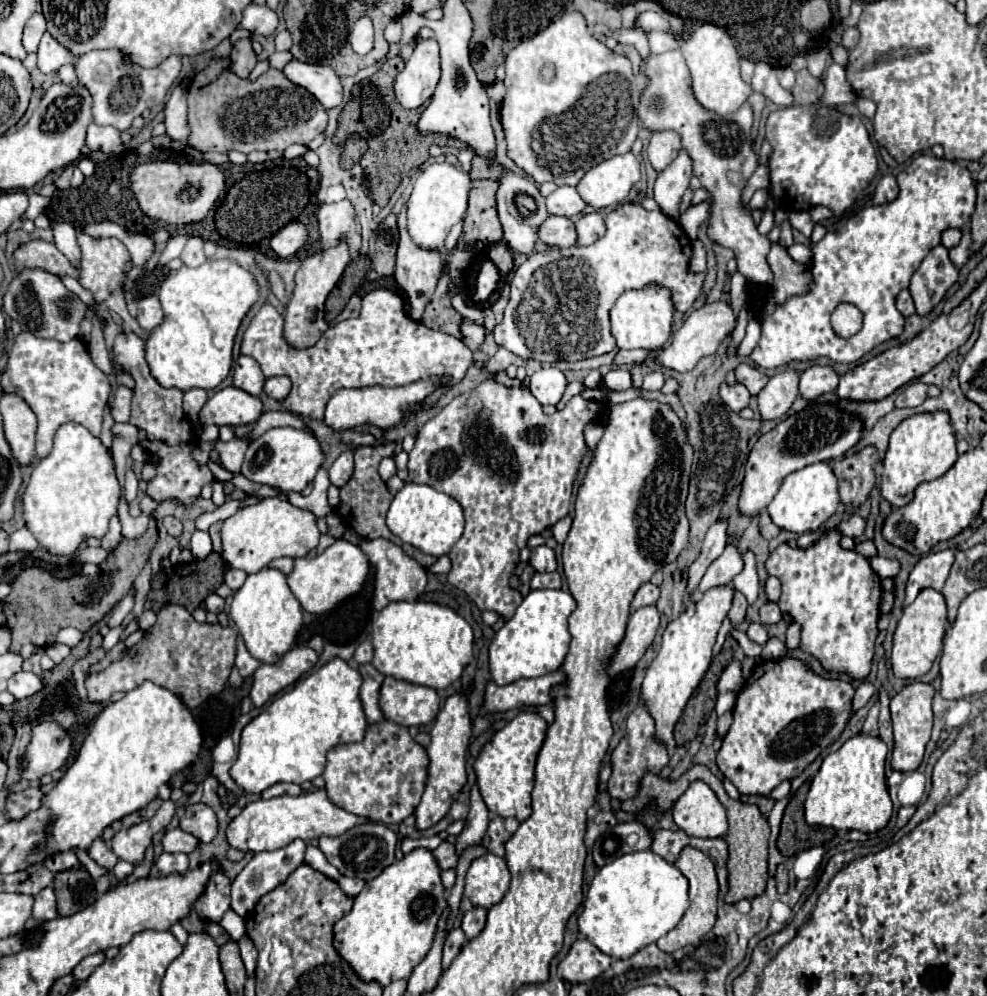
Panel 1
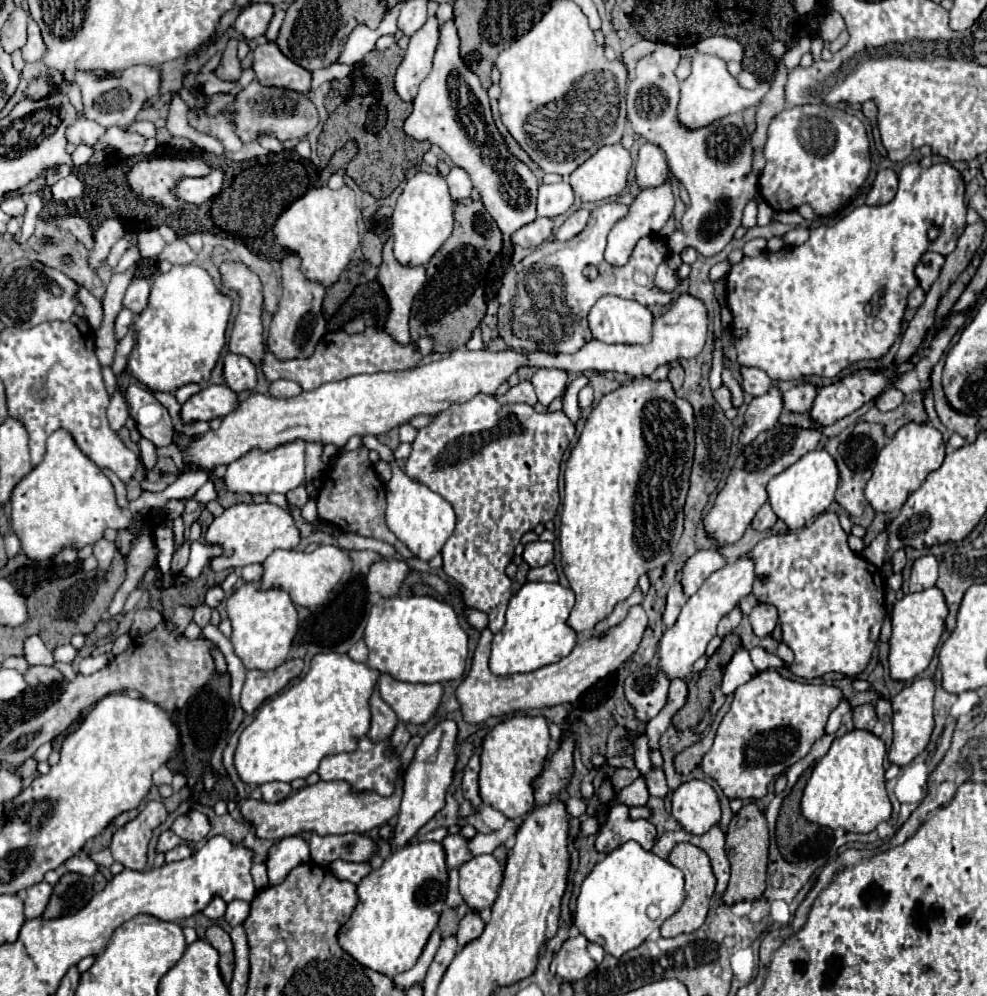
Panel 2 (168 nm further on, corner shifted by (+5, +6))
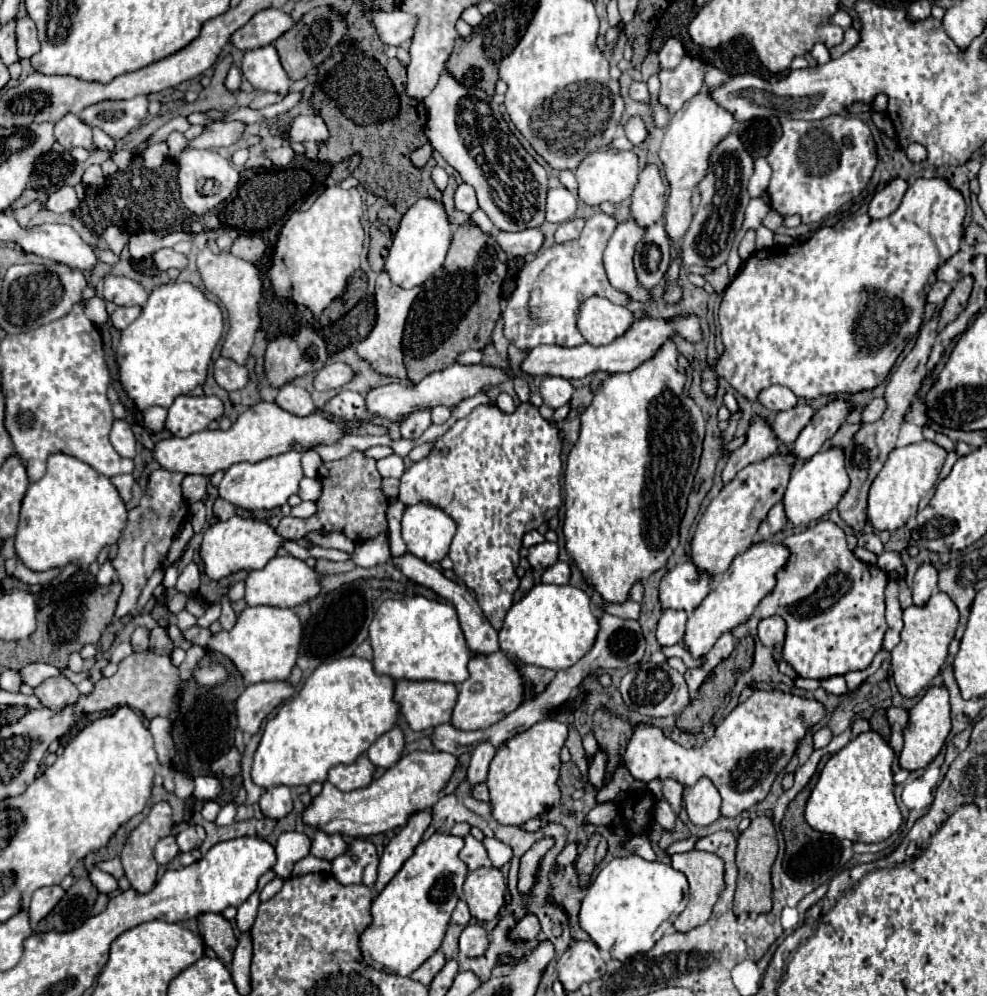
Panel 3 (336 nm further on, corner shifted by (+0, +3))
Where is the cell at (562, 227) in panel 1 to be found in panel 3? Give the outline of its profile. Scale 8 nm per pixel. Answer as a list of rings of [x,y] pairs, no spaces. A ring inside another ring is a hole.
[[[540,229],[516,231],[516,233],[500,231],[498,237],[496,237],[496,243],[510,257],[524,257],[528,253],[538,253],[538,249],[544,243],[544,235],[540,233]]]

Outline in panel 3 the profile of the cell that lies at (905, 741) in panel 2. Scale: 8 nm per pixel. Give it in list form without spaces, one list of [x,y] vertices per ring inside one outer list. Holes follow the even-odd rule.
[[[930,687],[926,695],[916,703],[914,709],[910,709],[910,723],[904,731],[904,749],[900,753],[900,767],[906,771],[924,769],[944,747],[946,737],[952,729],[950,719],[950,701],[948,701],[948,689],[946,687]]]

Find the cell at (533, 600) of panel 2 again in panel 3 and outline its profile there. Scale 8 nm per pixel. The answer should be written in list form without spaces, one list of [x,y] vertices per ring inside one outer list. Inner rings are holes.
[[[538,583],[532,591],[512,605],[498,633],[500,651],[514,661],[546,669],[568,669],[578,663],[594,645],[598,617],[590,609],[590,595],[574,585]]]

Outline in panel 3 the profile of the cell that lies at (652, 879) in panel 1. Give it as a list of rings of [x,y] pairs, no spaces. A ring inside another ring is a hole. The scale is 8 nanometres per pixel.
[[[638,855],[612,859],[586,891],[580,909],[580,927],[610,957],[626,961],[636,953],[646,953],[684,911],[689,897],[686,875],[672,865],[648,863]]]

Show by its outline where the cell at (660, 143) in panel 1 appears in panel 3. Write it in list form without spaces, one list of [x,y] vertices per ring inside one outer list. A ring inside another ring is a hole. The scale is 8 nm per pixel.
[[[646,165],[640,173],[638,187],[632,193],[630,203],[630,217],[640,227],[650,227],[664,215],[664,203],[666,203],[666,185],[664,179],[658,173],[656,165]]]

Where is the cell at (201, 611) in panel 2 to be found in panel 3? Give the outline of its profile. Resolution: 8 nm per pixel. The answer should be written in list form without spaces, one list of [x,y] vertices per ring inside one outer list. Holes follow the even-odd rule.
[[[198,625],[186,629],[182,635],[184,635],[186,641],[192,641],[192,645],[202,645],[202,647],[204,647],[204,645],[208,643],[208,639],[210,639],[210,631],[208,631],[208,629],[202,629],[202,627],[198,627]]]

